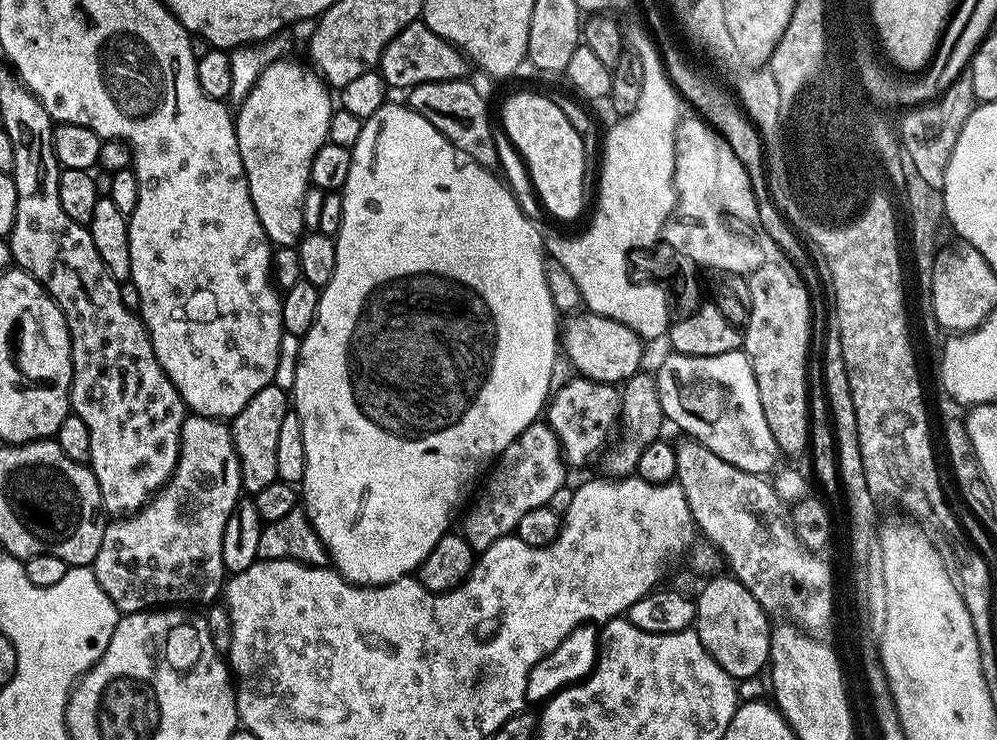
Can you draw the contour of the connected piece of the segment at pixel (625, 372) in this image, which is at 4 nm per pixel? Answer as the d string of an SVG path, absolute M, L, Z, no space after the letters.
M587 310L569 315L562 324L562 352L568 356L579 375L617 386L623 385L635 372L641 371L645 341L630 326L614 322Z

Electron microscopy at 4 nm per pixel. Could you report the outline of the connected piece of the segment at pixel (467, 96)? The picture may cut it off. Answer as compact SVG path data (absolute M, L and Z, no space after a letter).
M471 79L426 82L407 89L406 103L409 108L422 114L430 126L434 126L452 143L461 156L478 162L483 168L495 169L498 151L495 149L494 120L488 117L488 104L484 96L471 84Z

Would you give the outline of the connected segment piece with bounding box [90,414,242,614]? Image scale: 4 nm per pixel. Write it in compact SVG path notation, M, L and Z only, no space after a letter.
M185 415L182 422L182 434L180 435L180 453L178 454L178 462L172 472L172 477L164 483L164 487L139 512L119 518L112 518L105 523L104 533L102 534L102 546L98 546L98 554L93 558L90 565L92 573L98 578L98 586L102 586L102 590L106 590L110 602L114 602L114 606L122 614L155 610L161 606L211 605L215 601L212 599L215 596L217 599L221 595L226 583L226 573L224 571L224 563L222 562L222 534L226 531L226 518L230 518L230 510L234 510L234 506L241 498L240 463L238 462L238 454L234 450L231 427L225 421L215 420L209 416Z

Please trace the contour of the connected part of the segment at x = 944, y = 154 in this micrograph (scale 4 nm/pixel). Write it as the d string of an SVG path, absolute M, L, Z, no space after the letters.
M961 74L936 99L909 107L900 124L898 122L900 144L910 154L919 177L927 185L943 189L946 182L946 166L950 162L954 142L958 142L958 134L962 134L962 126L966 126L966 118L970 118L977 103L971 75Z

